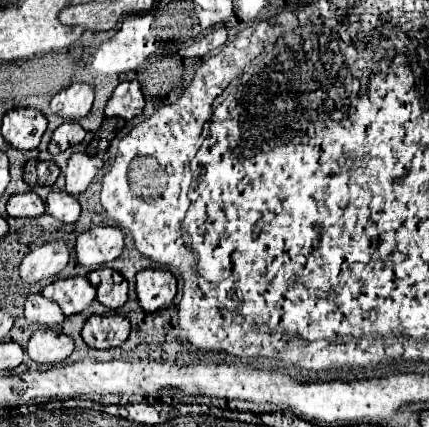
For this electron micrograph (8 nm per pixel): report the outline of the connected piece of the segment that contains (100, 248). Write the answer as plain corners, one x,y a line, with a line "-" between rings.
94,226
76,240
76,266
96,270
120,256
124,246
122,230
114,226

